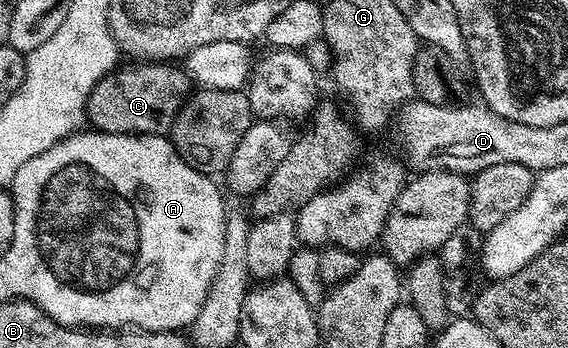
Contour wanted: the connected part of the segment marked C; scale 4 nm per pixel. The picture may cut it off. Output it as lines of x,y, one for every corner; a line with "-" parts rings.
134,61
131,62
131,64
131,67
122,65
111,71
109,75
102,78
92,89
92,93
86,102
86,119
88,120
89,126
93,128
93,130
112,133
113,135
166,135
174,126
174,118
178,115
178,110
183,107
192,94
192,80
181,66
171,65
166,61

